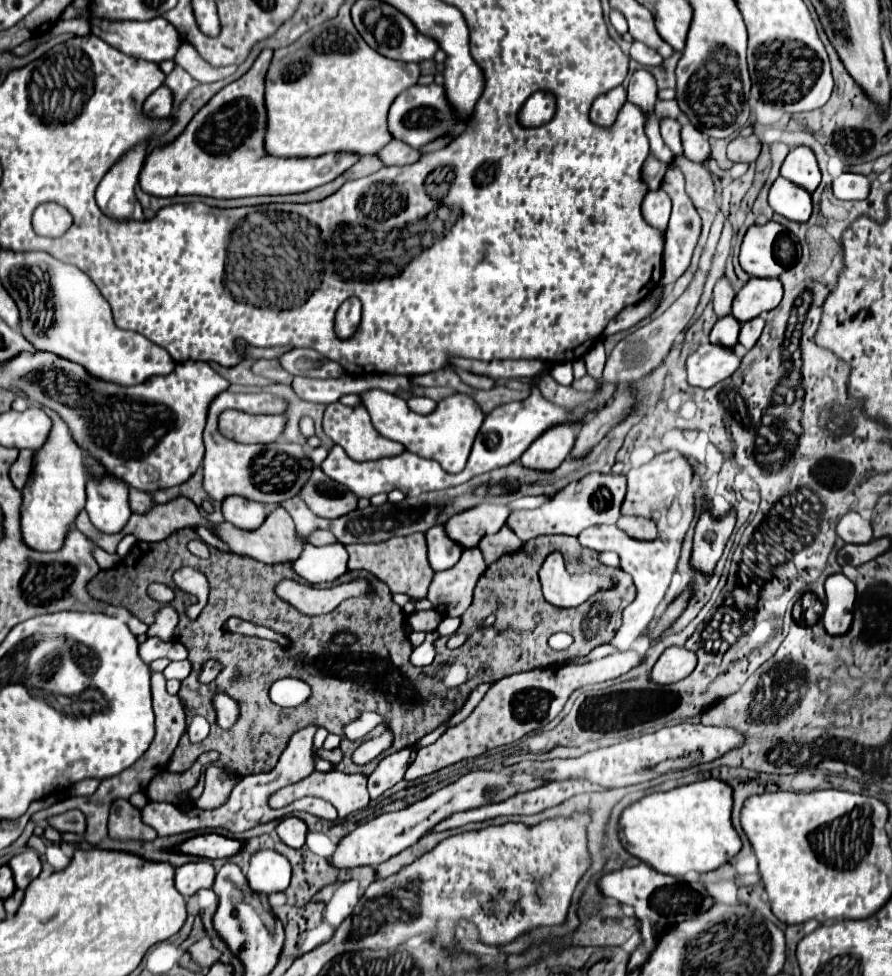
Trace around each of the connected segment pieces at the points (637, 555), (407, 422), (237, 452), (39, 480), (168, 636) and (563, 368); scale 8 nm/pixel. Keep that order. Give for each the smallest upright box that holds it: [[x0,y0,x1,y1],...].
[[579,451,695,651],[361,389,485,473],[203,391,313,505],[21,409,87,551],[147,605,179,641],[551,363,573,385]]

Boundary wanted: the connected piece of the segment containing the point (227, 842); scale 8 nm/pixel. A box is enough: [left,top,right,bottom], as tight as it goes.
[177,833,245,859]

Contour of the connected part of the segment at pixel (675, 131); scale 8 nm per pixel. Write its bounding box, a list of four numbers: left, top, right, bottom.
[661,119,683,157]

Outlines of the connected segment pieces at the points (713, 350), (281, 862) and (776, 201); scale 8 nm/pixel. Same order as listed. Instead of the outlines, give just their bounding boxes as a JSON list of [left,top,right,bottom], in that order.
[[687,343,741,389],[247,851,291,893],[769,177,811,221]]

